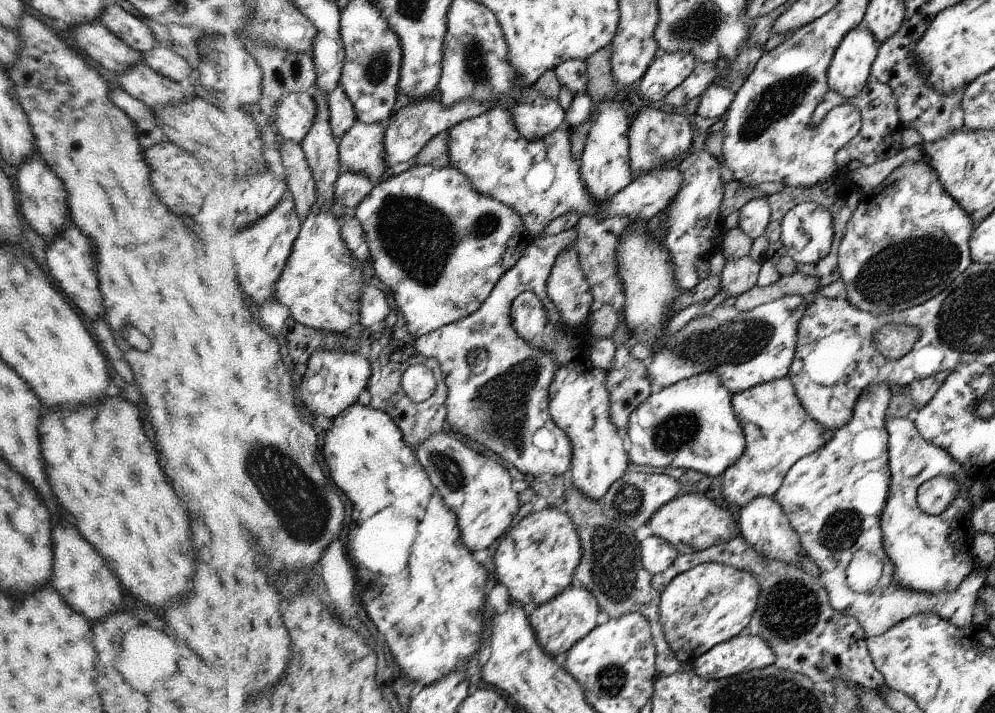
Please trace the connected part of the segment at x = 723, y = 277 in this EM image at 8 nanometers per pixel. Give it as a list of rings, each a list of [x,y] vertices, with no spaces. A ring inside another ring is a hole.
[[[749,256],[738,260],[726,260],[726,265],[720,274],[720,289],[726,292],[727,298],[736,298],[750,288],[757,286],[757,280],[761,266]]]

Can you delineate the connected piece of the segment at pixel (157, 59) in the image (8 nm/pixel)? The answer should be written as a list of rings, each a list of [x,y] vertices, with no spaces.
[[[160,44],[151,51],[143,53],[143,62],[158,74],[176,82],[182,82],[184,78],[194,76],[193,65],[169,47],[161,47]]]

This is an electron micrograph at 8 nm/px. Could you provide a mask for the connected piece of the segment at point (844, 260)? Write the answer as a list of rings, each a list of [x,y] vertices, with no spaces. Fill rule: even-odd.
[[[907,160],[898,168],[895,168],[878,186],[873,188],[870,194],[865,195],[862,199],[861,206],[857,209],[853,216],[848,220],[840,248],[838,248],[838,270],[840,272],[842,282],[846,287],[847,300],[854,306],[858,306],[860,310],[872,312],[874,315],[883,314],[887,311],[895,312],[907,310],[908,308],[923,304],[938,294],[941,294],[960,274],[963,274],[973,263],[971,260],[971,238],[975,232],[975,220],[968,215],[967,211],[960,206],[950,192],[940,183],[939,176],[926,163],[914,162]]]

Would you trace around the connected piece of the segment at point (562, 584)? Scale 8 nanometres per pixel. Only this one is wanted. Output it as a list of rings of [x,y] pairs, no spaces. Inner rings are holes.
[[[554,506],[540,512],[528,509],[516,526],[504,534],[494,552],[494,581],[508,589],[511,600],[525,609],[544,605],[556,594],[563,593],[575,581],[575,571],[583,559],[578,530],[574,530],[571,516],[558,512]]]

